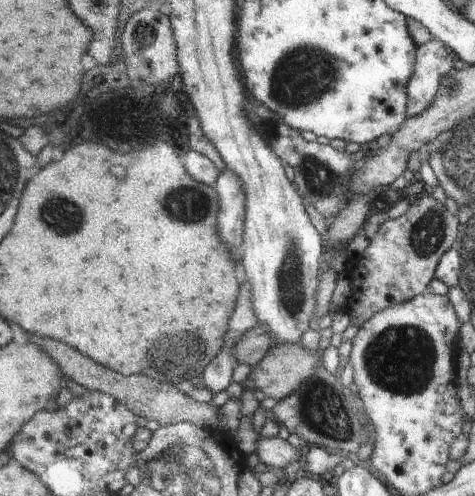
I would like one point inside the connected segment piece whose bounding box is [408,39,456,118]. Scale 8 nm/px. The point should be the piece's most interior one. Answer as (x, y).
(433, 61)

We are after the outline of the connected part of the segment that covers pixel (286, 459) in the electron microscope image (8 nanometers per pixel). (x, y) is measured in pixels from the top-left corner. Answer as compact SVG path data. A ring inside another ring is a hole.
M259 436L256 454L259 462L274 468L286 468L287 466L297 466L299 460L299 447L294 447L280 437Z

